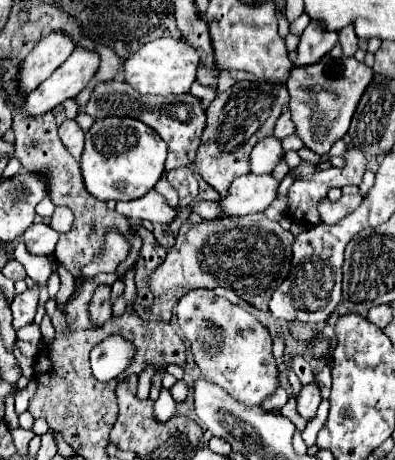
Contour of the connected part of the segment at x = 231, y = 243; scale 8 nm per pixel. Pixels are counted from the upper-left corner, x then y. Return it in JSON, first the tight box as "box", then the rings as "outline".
{"box":[135,213,295,323],"outline":[[[265,213],[211,219],[199,225],[185,221],[173,249],[149,279],[155,295],[153,307],[139,309],[135,303],[135,309],[145,321],[157,319],[159,323],[169,323],[177,299],[181,299],[185,293],[193,289],[215,289],[221,285],[233,289],[241,299],[253,303],[257,309],[267,311],[273,291],[285,281],[285,275],[289,275],[293,243],[295,235],[285,231],[277,221],[269,221]]]}

